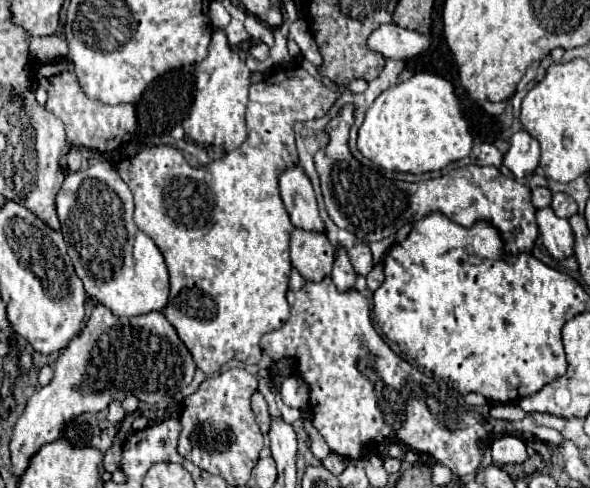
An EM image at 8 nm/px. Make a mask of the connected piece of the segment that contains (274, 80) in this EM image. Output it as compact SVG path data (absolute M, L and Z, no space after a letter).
M306 71L274 73L250 87L246 107L248 139L238 149L224 153L208 165L190 167L178 149L154 145L144 147L132 159L116 165L118 175L134 193L136 227L156 243L168 265L170 299L164 315L192 353L198 369L206 375L216 373L230 359L258 363L262 355L262 335L280 329L290 317L286 291L292 271L288 247L294 227L280 199L278 177L298 163L292 125L296 121L322 117L334 105L336 97L336 91L322 85Z

